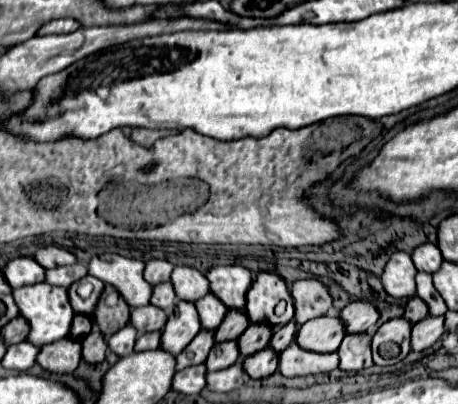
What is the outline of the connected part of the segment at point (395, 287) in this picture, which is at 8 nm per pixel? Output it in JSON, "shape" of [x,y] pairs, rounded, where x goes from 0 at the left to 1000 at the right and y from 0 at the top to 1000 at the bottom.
{"shape":[[[865,621],[852,636],[852,646],[843,651],[830,696],[838,705],[838,720],[852,735],[895,740],[908,730],[904,686],[908,686],[908,661],[904,661],[895,631],[882,621]]]}

